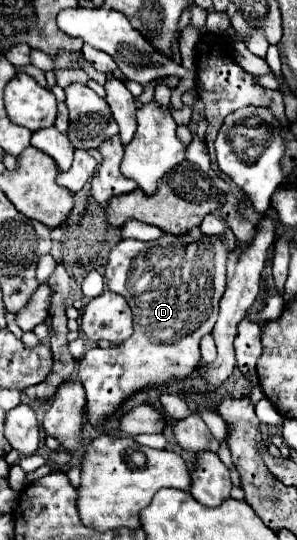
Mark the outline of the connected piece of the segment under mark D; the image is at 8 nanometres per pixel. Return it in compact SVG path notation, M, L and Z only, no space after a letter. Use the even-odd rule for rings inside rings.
M193 230L181 236L163 234L161 238L149 242L121 240L111 250L105 272L105 280L109 280L109 290L93 298L83 308L83 324L81 324L89 340L95 342L109 340L117 344L123 342L121 346L109 350L91 348L79 360L79 380L87 380L87 414L93 424L97 424L107 414L115 412L119 404L133 392L147 386L171 384L173 380L187 378L193 372L193 368L201 360L199 342L215 326L215 318L219 312L219 298L223 296L225 290L225 274L227 274L225 266L227 266L227 246L217 236L205 236L203 232L195 234ZM131 310L135 310L135 332L131 322Z

